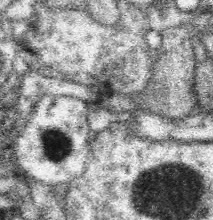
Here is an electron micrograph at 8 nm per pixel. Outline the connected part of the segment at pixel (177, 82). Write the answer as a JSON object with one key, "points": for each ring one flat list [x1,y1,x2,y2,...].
{"points":[[183,24,161,32,163,44,155,54,151,78,145,85,143,92,132,96,113,93,110,97,102,97,98,102,101,114,108,115,114,112,132,112,136,109,148,111,172,119,184,119,196,109,196,94,194,94,194,69,196,67,195,51,192,41,194,39,192,24]]}

